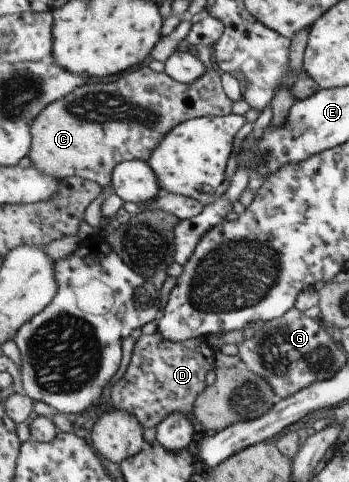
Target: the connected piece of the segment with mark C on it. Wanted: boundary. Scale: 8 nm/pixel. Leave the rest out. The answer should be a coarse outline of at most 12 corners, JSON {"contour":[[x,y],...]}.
{"contour":[[141,67],[79,86],[32,121],[28,158],[110,186],[176,126],[223,117],[220,70]]}

